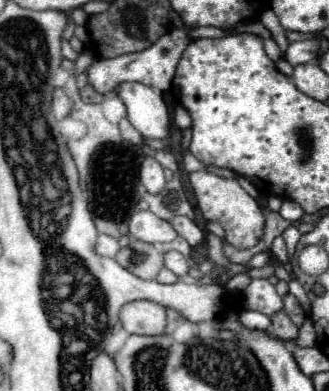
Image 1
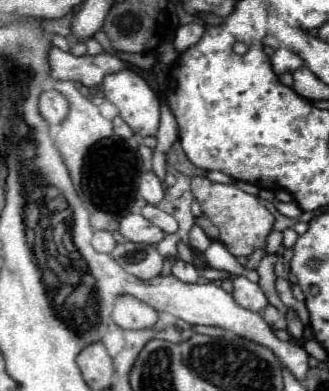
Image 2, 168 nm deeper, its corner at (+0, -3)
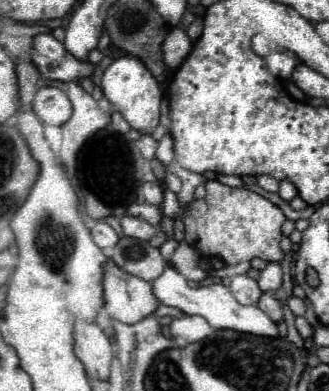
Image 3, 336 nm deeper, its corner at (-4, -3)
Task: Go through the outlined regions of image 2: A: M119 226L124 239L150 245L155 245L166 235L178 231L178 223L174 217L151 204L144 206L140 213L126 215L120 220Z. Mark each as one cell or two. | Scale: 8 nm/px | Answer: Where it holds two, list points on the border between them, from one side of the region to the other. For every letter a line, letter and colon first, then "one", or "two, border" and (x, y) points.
A: two, border (139, 213), (153, 224), (166, 234)

